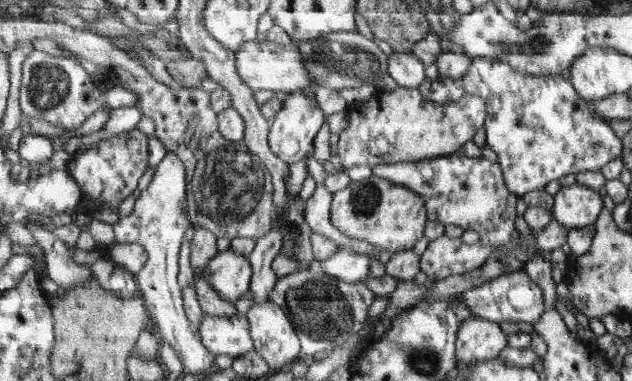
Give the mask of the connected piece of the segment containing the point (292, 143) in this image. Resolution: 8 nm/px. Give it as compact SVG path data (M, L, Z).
M296 91L285 99L282 110L278 111L269 132L269 145L274 154L290 166L301 160L305 160L314 148L314 138L320 132L322 124L327 121L327 115L321 109L316 94L308 97Z

